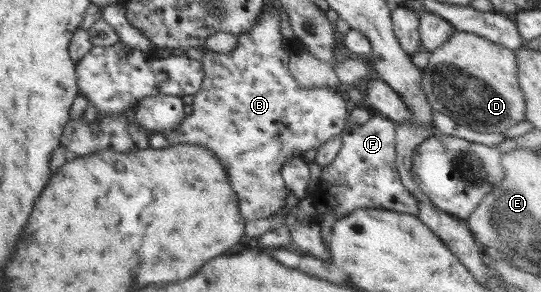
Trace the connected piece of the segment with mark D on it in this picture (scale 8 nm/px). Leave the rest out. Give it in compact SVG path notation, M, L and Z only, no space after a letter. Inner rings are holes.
M454 29L448 39L429 54L419 85L433 110L476 132L500 133L525 120L513 52L469 32Z

